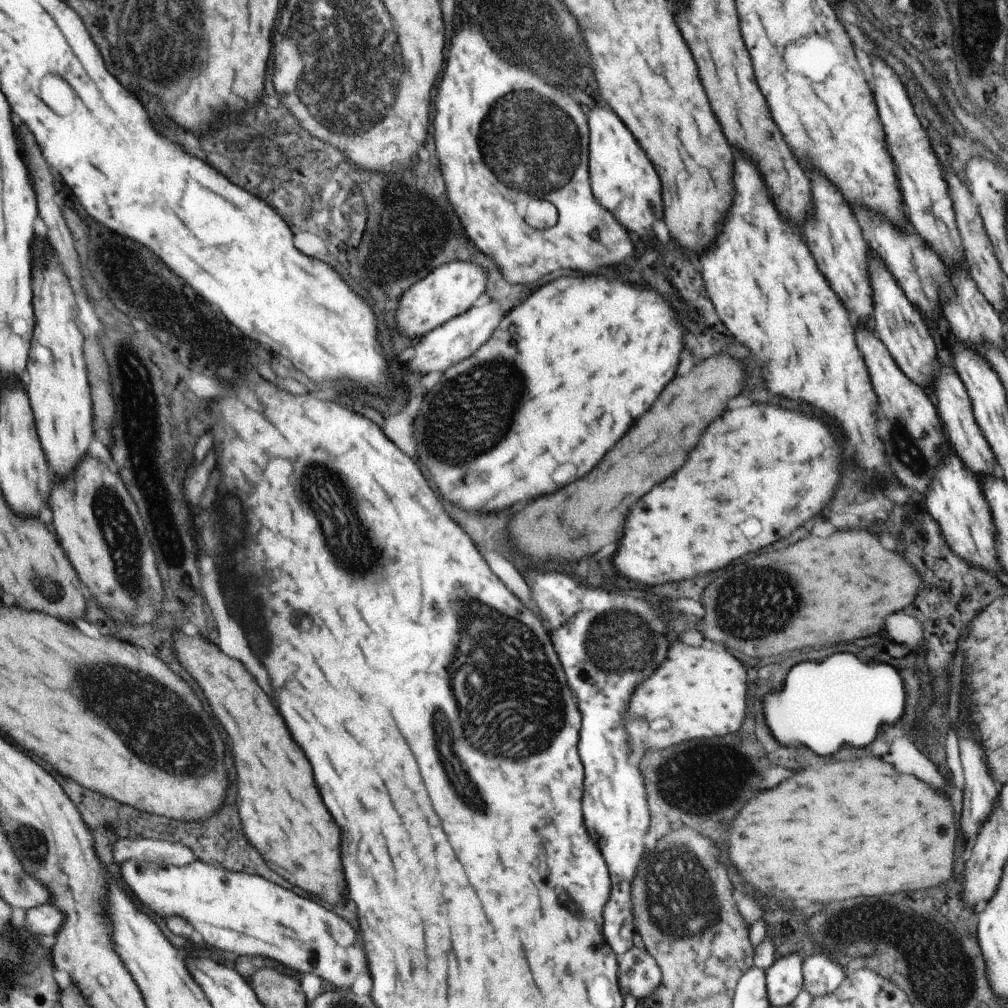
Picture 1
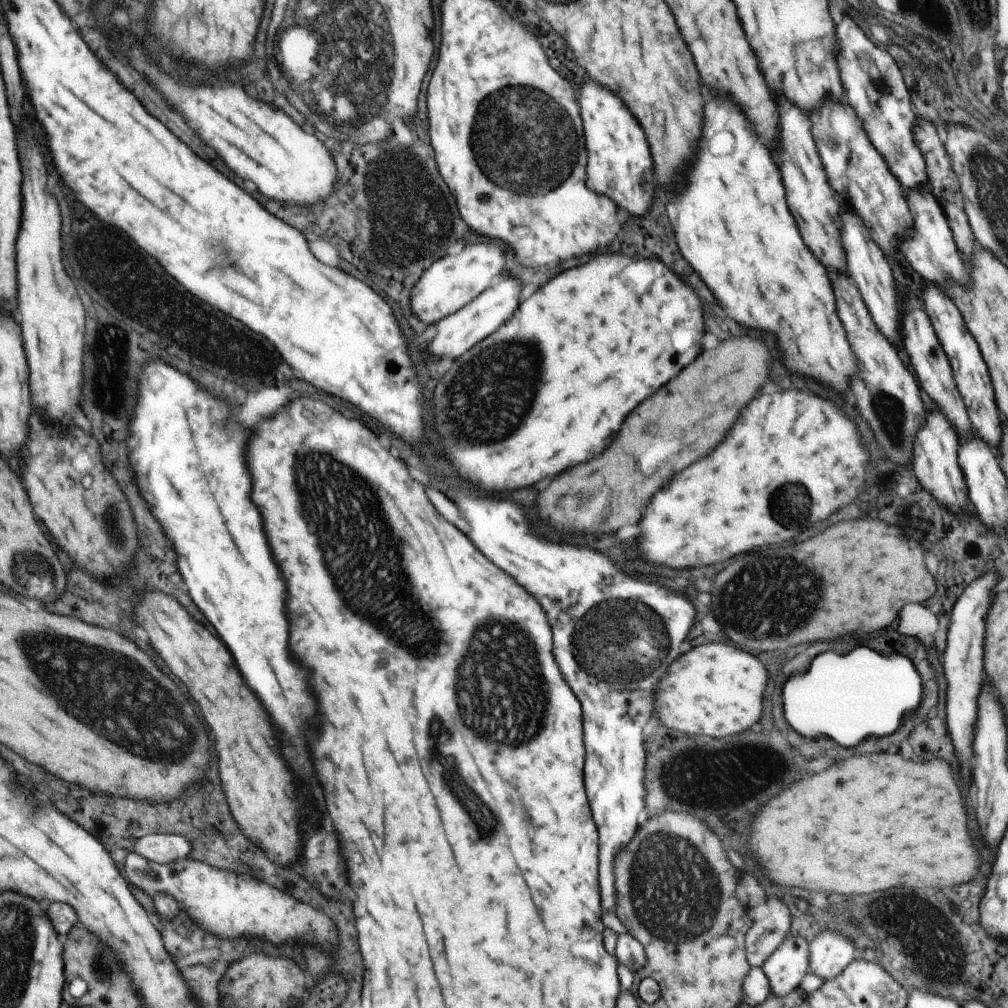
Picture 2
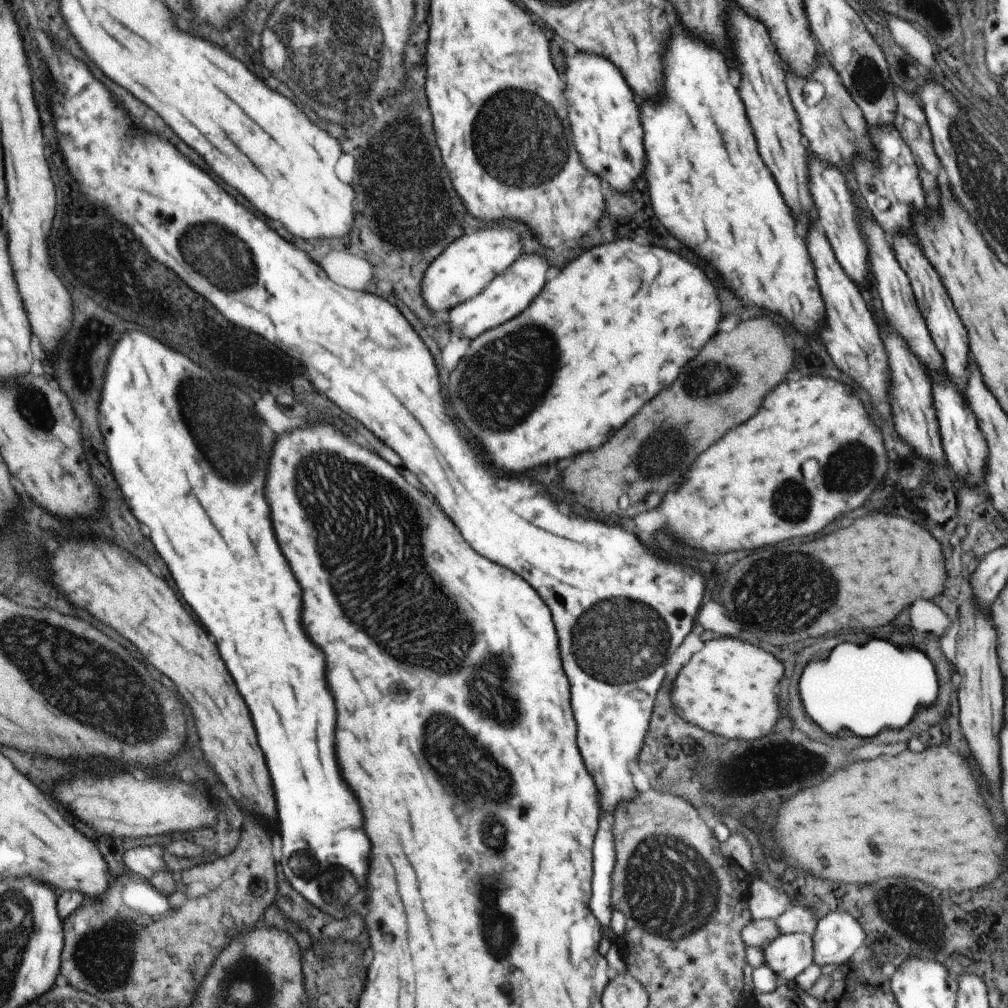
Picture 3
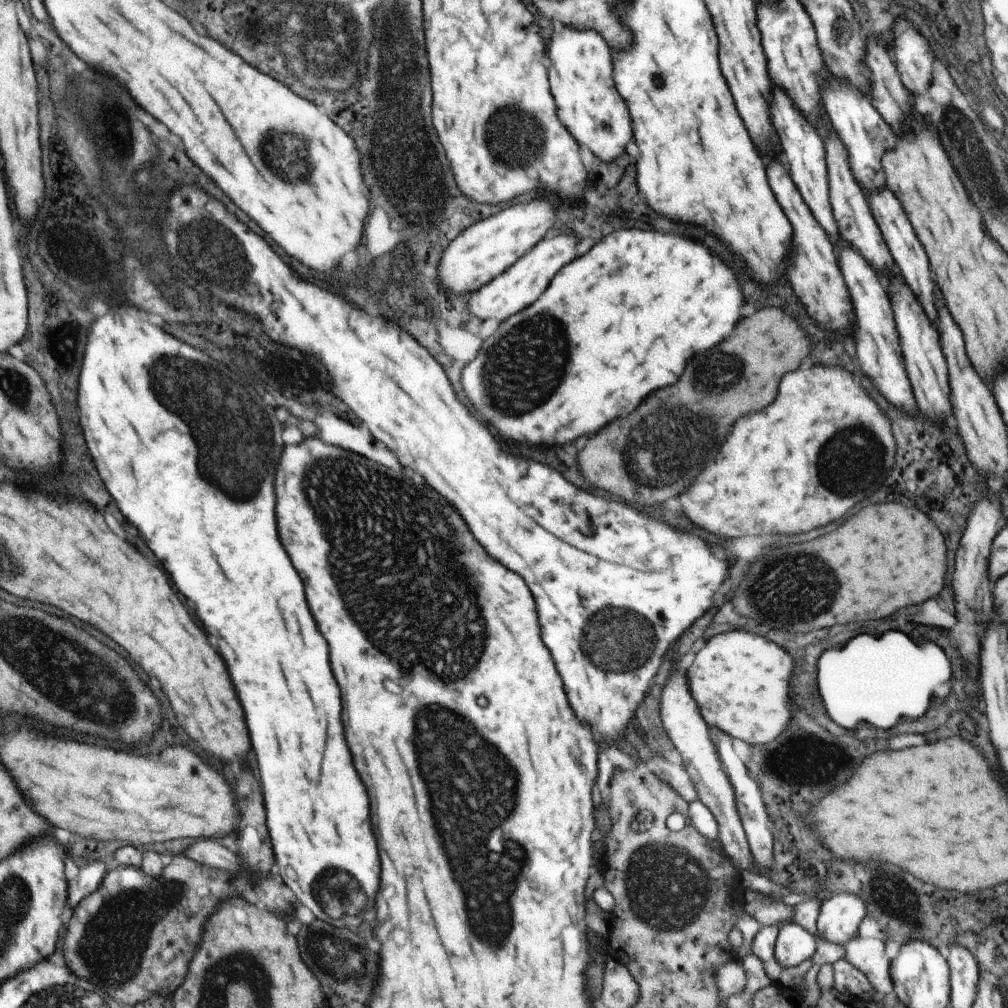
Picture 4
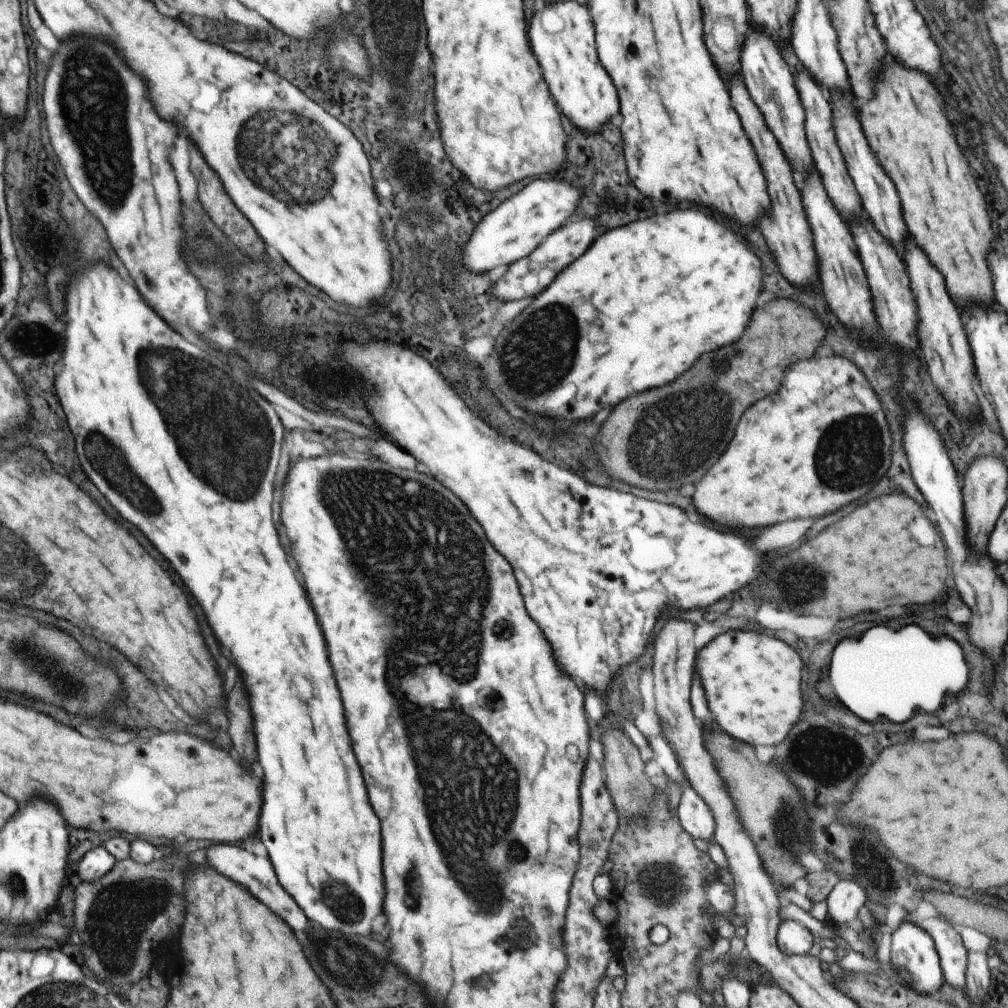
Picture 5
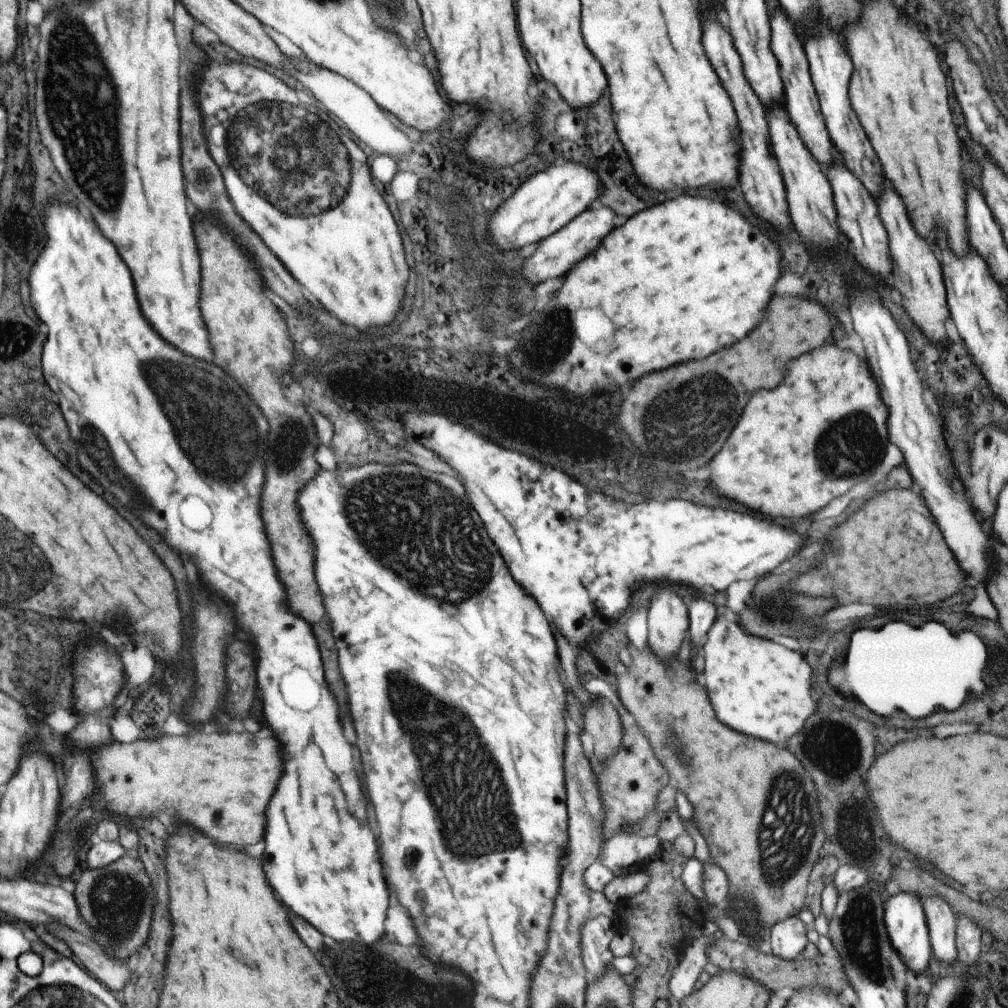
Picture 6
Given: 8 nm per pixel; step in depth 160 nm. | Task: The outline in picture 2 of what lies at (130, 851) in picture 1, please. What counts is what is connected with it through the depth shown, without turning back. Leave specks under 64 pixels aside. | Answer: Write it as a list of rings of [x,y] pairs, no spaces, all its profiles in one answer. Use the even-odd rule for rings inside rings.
[[[149,834],[140,837],[135,844],[135,852],[140,853],[146,860],[168,864],[177,860],[184,860],[190,854],[190,842],[175,834]]]

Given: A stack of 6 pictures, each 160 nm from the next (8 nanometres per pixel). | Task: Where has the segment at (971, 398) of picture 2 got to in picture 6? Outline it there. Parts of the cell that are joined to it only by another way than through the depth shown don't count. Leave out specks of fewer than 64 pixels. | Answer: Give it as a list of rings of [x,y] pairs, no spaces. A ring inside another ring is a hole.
[[[828,28],[822,30],[822,36],[808,38],[804,44],[804,50],[806,50],[808,62],[810,62],[811,80],[815,92],[818,92],[817,98],[820,98],[824,121],[828,126],[834,146],[838,148],[836,152],[841,155],[845,168],[848,171],[852,170],[856,174],[856,178],[866,186],[866,190],[876,198],[884,188],[884,174],[882,174],[880,160],[874,158],[876,152],[872,150],[872,144],[868,142],[868,136],[864,134],[864,130],[858,122],[858,116],[850,106],[848,84],[850,84],[850,76],[854,72],[852,62],[850,62],[848,54],[844,52],[844,46],[842,46],[838,34],[834,34]]]

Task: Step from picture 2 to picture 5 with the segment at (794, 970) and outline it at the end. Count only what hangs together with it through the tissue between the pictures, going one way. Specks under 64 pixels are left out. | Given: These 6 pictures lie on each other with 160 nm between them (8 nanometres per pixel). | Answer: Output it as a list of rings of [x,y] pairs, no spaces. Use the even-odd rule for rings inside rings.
[[[792,919],[782,920],[777,928],[778,948],[786,955],[808,955],[816,938],[803,924]]]

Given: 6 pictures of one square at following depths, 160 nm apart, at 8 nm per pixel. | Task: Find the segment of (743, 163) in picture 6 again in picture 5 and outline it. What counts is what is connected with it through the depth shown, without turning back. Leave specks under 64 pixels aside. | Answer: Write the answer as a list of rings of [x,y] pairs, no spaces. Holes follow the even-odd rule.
[[[738,76],[732,78],[732,82],[730,82],[730,96],[732,96],[734,108],[744,124],[744,130],[756,148],[762,172],[768,182],[768,194],[772,198],[772,214],[768,218],[762,218],[760,230],[774,254],[774,260],[776,260],[782,276],[798,288],[810,288],[810,286],[814,286],[814,282],[818,282],[818,260],[816,260],[816,250],[812,244],[812,230],[810,230],[806,214],[804,214],[802,198],[800,198],[798,188],[794,186],[792,168],[788,164],[788,160],[784,158],[774,134],[768,130],[758,106],[750,100],[750,94],[748,94],[744,82]]]

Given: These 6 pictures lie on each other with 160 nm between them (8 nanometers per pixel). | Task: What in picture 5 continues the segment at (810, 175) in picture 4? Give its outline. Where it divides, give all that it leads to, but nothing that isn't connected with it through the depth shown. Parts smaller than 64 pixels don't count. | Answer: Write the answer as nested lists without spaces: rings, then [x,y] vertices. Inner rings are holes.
[[[756,30],[746,38],[742,50],[744,50],[742,52],[744,84],[748,86],[748,92],[754,100],[754,104],[760,108],[768,128],[776,136],[784,154],[788,156],[788,162],[802,176],[806,176],[806,172],[814,172],[814,160],[812,160],[810,146],[808,146],[806,132],[804,132],[804,108],[800,104],[798,90],[795,88],[794,78],[792,78],[788,64],[782,60],[782,56],[780,56],[776,44],[770,40],[770,36],[760,34]]]

